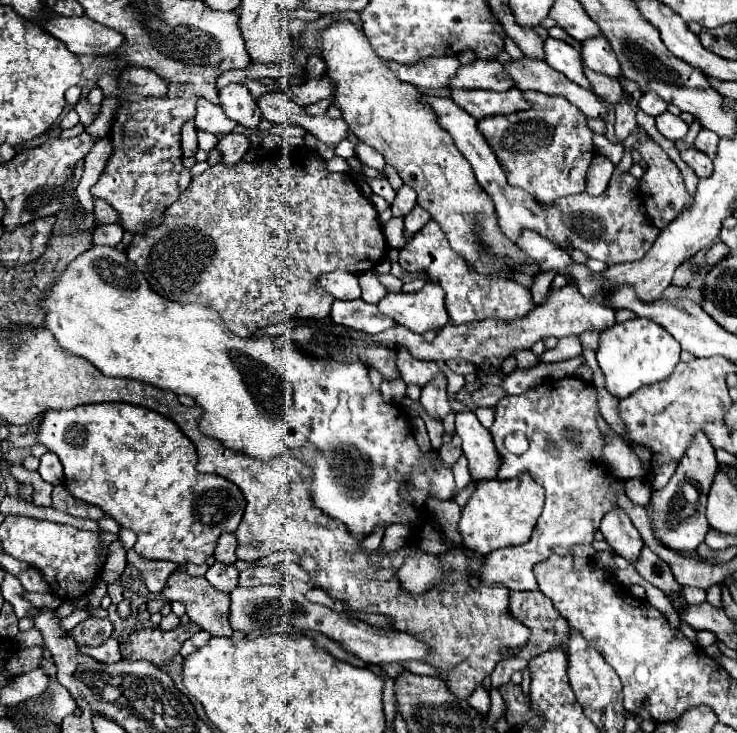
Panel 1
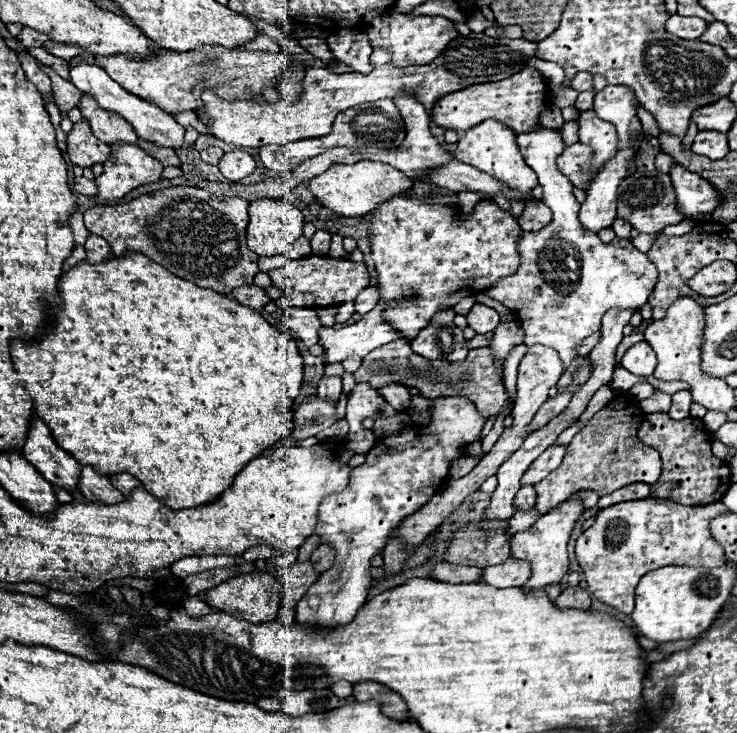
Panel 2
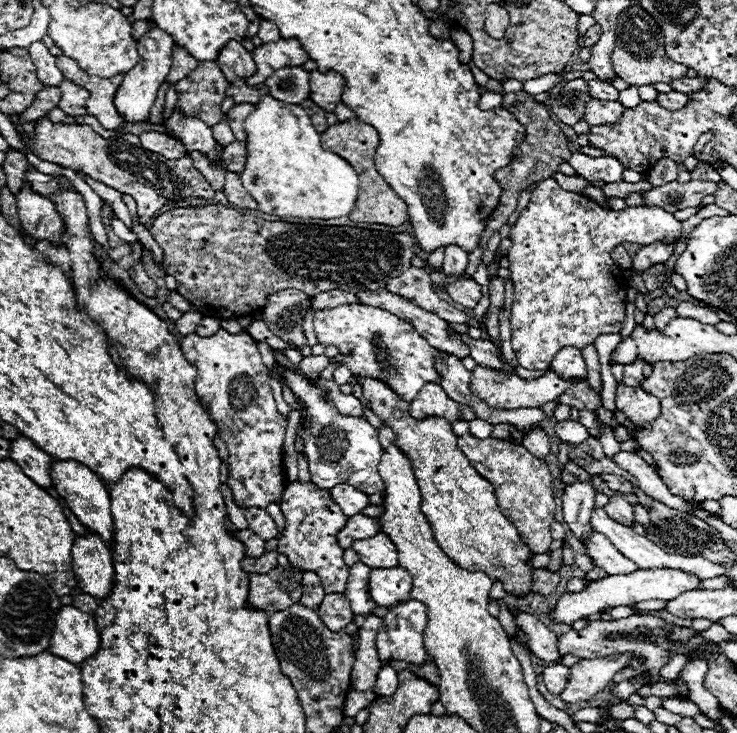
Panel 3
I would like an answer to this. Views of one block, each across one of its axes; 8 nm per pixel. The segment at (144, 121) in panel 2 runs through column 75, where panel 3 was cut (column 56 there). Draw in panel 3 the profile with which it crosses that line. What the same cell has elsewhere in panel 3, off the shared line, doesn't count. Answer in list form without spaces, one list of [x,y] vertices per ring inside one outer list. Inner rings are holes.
[[[42,40],[32,42],[28,46],[28,52],[32,56],[32,62],[38,70],[38,78],[46,84],[46,86],[60,86],[60,82],[64,80],[62,72],[56,66],[56,58],[48,52],[48,48],[42,44]]]

